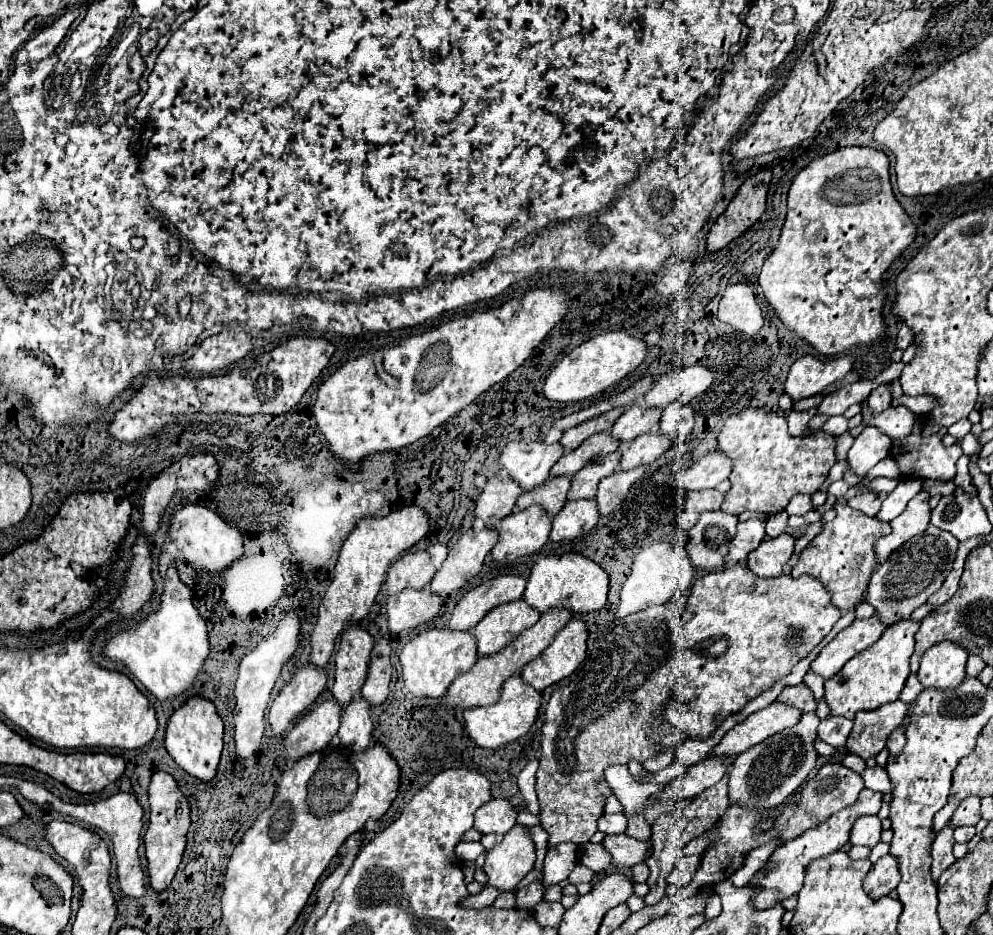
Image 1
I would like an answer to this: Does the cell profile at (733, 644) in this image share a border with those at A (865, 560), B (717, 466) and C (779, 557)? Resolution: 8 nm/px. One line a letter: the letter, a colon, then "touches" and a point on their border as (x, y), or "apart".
A: touches (822, 585)
B: apart
C: touches (759, 575)

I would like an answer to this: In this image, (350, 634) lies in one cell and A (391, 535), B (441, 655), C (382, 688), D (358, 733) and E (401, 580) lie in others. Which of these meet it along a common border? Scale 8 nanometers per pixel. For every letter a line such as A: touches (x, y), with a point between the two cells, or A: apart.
A: touches (346, 628)
B: apart
C: touches (368, 666)
D: touches (350, 700)
E: apart

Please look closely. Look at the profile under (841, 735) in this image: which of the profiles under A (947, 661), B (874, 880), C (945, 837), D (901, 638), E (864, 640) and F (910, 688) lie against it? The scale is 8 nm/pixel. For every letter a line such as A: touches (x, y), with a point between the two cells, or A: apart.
A: apart
B: apart
C: apart
D: touches (842, 716)
E: apart
F: apart

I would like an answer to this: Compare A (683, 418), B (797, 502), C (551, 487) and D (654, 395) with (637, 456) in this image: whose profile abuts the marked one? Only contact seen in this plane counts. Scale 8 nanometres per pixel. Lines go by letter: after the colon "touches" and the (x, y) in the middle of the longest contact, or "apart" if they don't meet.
A: touches (665, 435)
B: apart
C: apart
D: apart

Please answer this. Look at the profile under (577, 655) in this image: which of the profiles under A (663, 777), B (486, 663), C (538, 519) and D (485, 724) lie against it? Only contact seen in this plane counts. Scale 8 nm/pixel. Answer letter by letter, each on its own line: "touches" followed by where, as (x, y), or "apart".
A: apart
B: touches (548, 644)
C: apart
D: touches (529, 683)

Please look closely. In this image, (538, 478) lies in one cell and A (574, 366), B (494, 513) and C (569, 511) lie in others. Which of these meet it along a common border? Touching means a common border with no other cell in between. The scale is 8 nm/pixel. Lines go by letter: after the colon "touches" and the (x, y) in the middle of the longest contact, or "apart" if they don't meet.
A: apart
B: touches (517, 482)
C: apart

